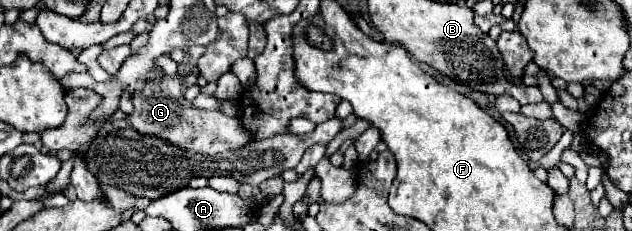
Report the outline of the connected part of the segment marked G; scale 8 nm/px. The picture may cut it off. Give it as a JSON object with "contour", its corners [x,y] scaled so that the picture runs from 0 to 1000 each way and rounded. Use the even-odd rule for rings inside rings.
{"contour":[[[286,273],[277,325],[255,325],[248,359],[229,359],[229,377],[207,429],[214,472],[201,498],[201,532],[223,584],[255,584],[261,619],[274,619],[290,654],[312,654],[321,671],[343,671],[391,628],[397,593],[375,506],[359,506],[350,481],[312,472],[302,437],[293,429],[293,325],[296,307]]]}

